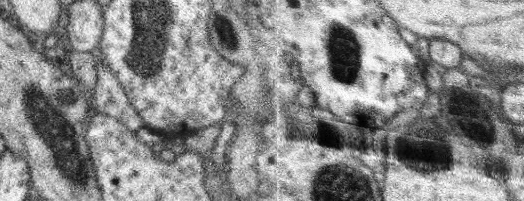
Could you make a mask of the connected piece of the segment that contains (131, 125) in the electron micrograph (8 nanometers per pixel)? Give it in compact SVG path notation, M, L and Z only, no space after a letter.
M96 48L92 55L96 59L97 81L94 90L89 93L90 97L96 100L96 111L116 118L128 129L138 131L145 126L144 120L122 89L116 74L106 66L104 54Z

